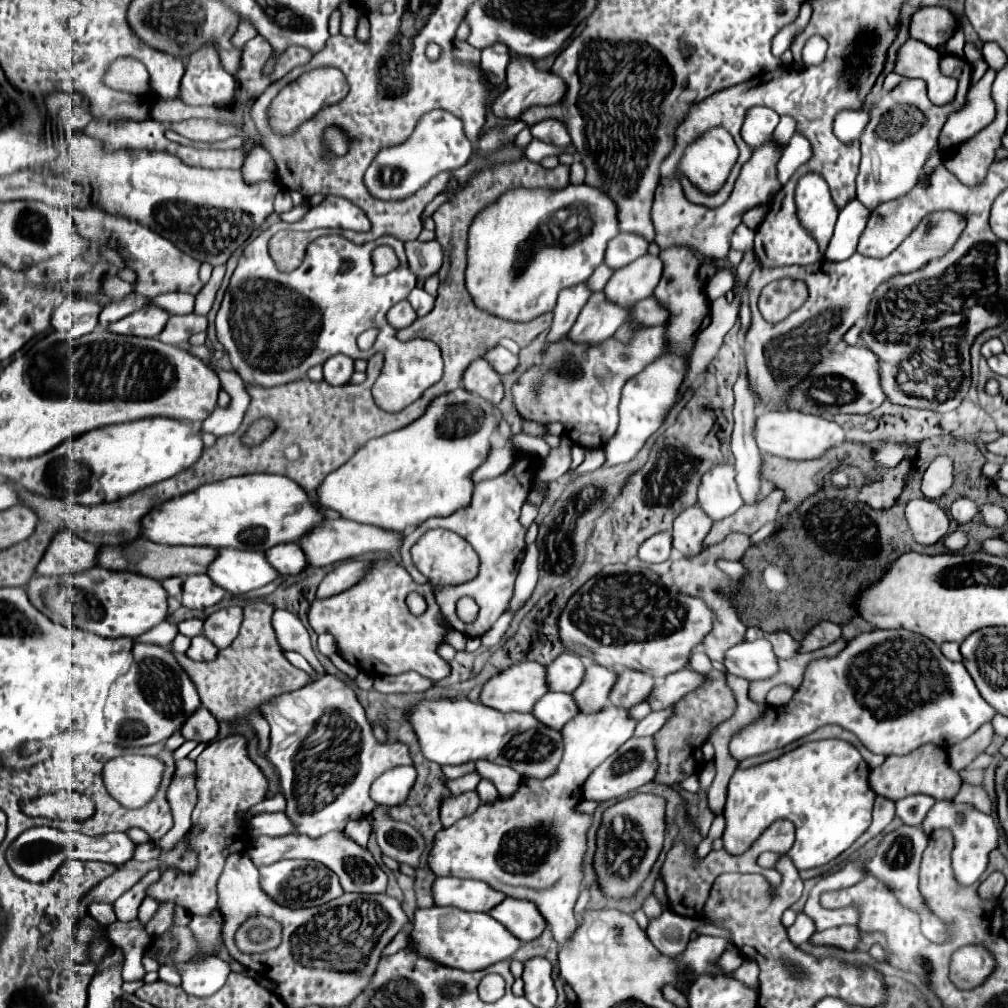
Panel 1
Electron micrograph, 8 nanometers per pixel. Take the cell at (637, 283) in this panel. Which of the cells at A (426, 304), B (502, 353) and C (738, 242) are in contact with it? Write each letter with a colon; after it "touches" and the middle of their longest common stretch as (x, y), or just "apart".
A: apart
B: apart
C: apart

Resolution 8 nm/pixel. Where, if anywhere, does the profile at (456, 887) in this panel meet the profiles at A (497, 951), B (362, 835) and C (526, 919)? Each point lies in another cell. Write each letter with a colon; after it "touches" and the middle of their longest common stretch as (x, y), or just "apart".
A: touches (461, 909)
B: apart
C: touches (497, 905)

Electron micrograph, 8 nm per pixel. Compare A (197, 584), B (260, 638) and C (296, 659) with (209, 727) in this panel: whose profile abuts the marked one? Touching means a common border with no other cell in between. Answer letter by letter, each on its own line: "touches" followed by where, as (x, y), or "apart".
A: apart
B: touches (211, 713)
C: apart

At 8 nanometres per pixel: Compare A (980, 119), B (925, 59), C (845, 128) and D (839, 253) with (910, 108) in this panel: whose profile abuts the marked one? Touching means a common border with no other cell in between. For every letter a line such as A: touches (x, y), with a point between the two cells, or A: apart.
A: touches (951, 113)
B: touches (927, 87)
C: touches (866, 126)
D: touches (862, 205)

